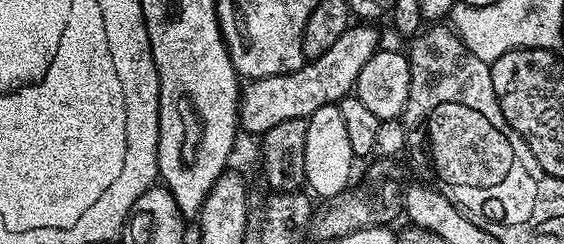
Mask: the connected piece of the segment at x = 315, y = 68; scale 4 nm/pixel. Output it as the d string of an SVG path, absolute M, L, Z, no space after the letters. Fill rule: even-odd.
M351 25L326 54L289 75L272 75L243 85L238 103L241 127L251 135L266 133L278 122L307 119L322 104L344 99L355 87L362 66L379 49L378 32L370 26Z

